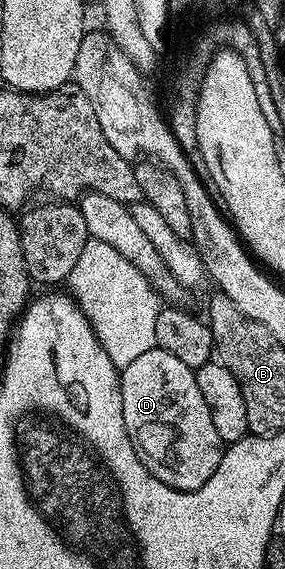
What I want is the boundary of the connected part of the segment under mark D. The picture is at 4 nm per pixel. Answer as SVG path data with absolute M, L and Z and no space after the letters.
M157 349L148 353L140 353L132 365L121 368L120 397L124 401L124 429L136 449L136 457L140 457L140 465L152 473L164 485L172 485L172 489L195 491L216 473L216 465L220 465L224 444L220 433L216 433L216 425L212 425L212 413L208 413L208 405L204 405L204 396L200 393L200 385L196 385L195 368L184 365L172 353Z

